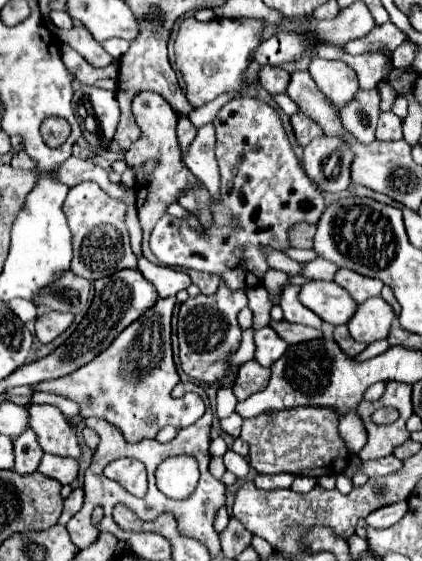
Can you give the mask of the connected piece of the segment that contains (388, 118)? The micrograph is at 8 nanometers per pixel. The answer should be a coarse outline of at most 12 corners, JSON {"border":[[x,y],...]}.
{"border":[[391,111],[379,115],[377,139],[403,139],[401,119]]}

